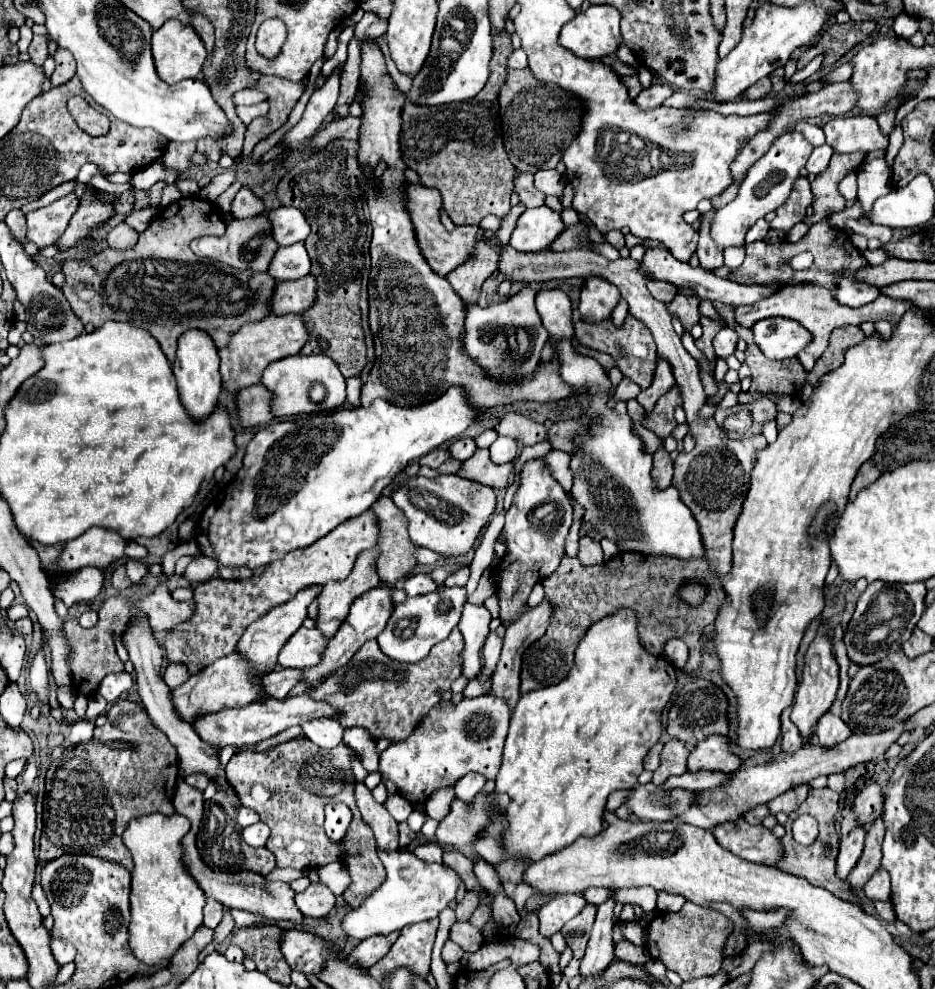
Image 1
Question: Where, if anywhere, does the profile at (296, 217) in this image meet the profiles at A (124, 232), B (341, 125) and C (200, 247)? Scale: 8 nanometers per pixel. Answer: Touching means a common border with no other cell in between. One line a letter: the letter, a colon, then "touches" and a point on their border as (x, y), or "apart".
A: apart
B: apart
C: touches (271, 229)

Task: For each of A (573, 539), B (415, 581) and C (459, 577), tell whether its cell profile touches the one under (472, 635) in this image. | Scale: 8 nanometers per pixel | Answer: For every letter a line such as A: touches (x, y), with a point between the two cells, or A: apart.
A: apart
B: apart
C: apart

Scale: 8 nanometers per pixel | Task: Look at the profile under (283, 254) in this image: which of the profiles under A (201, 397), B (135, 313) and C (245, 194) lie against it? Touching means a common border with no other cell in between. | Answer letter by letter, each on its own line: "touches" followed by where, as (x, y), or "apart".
A: apart
B: touches (272, 276)
C: apart

